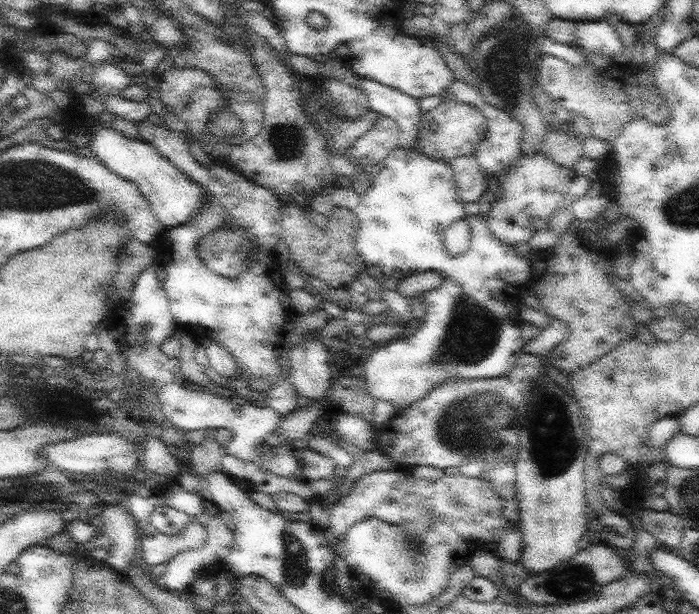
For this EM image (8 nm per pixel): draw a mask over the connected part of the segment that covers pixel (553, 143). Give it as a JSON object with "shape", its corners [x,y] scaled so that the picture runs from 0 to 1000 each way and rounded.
{"shape":[[[785,205],[785,213],[774,235],[774,246],[810,274],[823,274],[835,252],[833,228],[814,218],[811,212],[794,212],[791,205]]]}

